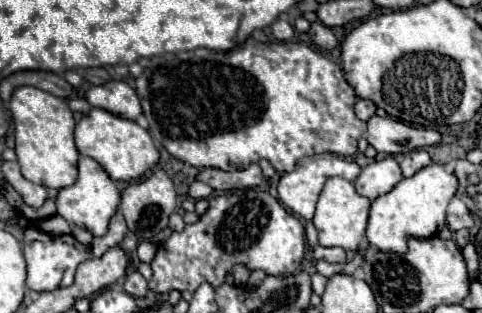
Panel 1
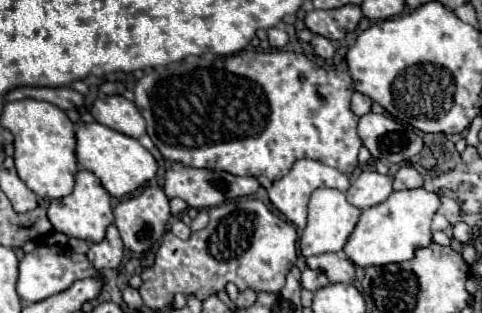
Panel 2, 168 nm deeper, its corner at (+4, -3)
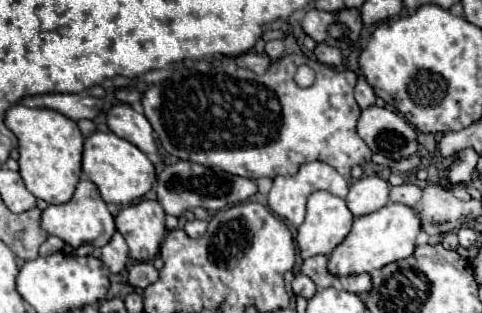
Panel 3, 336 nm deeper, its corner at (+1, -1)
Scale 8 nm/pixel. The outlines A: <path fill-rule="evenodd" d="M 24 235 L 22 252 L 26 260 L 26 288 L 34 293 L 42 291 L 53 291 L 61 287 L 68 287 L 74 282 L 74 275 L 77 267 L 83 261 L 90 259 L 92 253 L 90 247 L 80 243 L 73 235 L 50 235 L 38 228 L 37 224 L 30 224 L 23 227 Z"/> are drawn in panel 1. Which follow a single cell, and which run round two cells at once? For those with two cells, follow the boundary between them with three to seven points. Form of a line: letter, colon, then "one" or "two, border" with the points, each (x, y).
A: one

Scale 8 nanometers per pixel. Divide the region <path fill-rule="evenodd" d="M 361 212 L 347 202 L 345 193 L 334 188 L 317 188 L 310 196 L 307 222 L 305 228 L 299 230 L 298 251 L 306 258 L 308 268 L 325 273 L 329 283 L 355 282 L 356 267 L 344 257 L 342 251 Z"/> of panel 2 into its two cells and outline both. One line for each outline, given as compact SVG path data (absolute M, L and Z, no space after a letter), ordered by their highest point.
M326 187L317 188L310 196L305 228L299 230L298 251L305 258L327 252L342 254L343 247L353 232L357 221L359 221L361 212L359 208L347 202L345 193L340 190Z
M327 252L306 258L306 261L310 270L320 270L325 273L329 283L355 282L356 267L343 254Z

